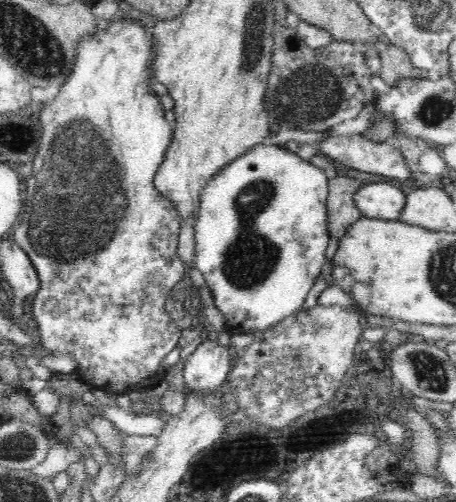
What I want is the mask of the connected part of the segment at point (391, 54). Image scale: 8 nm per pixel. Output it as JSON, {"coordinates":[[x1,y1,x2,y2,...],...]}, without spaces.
{"coordinates":[[389,44,386,50,379,47,377,53,382,59,378,76,389,86,392,86,399,78,427,78,433,76,433,74,415,67,403,48]]}

